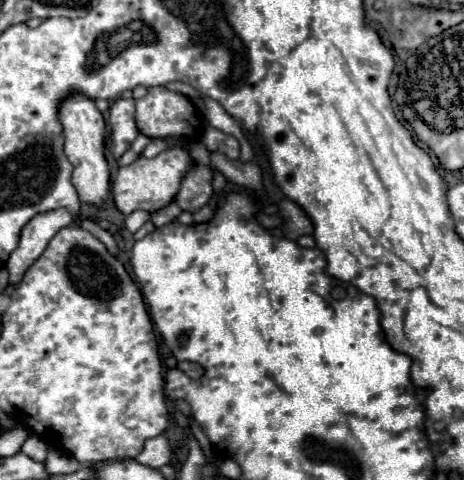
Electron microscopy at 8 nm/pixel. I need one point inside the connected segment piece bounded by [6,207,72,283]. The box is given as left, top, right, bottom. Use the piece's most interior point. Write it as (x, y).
(37, 233)

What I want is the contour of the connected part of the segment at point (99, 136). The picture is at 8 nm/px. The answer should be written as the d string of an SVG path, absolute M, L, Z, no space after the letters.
M76 93L76 95L70 95L60 105L60 121L64 125L64 153L74 167L72 185L76 187L80 201L94 207L104 207L106 197L110 193L110 167L104 155L106 123L102 113L96 109L94 101Z

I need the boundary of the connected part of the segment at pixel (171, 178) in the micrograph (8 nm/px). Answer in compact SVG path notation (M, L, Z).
M172 147L152 159L146 159L140 155L130 165L120 167L116 181L112 183L112 195L114 195L116 207L124 215L130 215L136 209L154 213L154 211L166 207L176 197L176 191L180 189L180 181L182 181L184 173L192 167L192 163L194 163L192 157L182 147Z

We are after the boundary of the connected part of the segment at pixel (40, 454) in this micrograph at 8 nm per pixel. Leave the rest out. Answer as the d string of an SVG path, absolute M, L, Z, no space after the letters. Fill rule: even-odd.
M30 435L24 441L24 445L22 445L22 453L26 453L34 461L44 461L46 459L46 453L48 453L48 447L44 445L44 441L40 441L38 437Z

